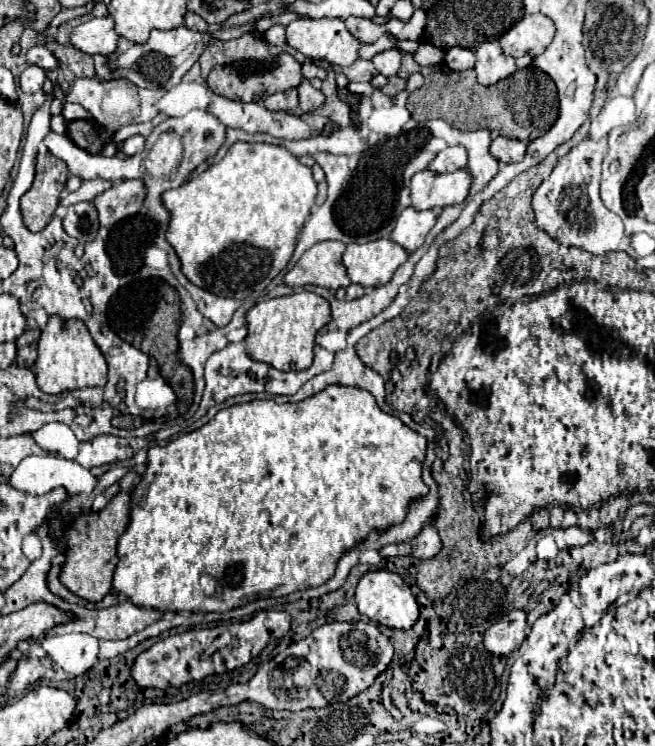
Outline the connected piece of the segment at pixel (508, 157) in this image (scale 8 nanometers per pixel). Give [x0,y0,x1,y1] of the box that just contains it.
[490,135,526,163]

